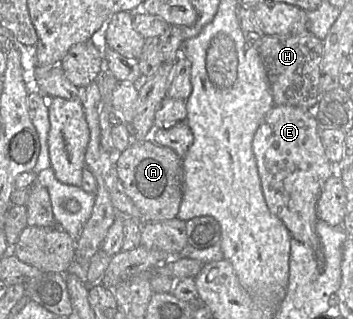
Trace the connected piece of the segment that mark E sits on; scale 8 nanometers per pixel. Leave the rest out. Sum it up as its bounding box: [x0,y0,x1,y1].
[252,105,336,269]

